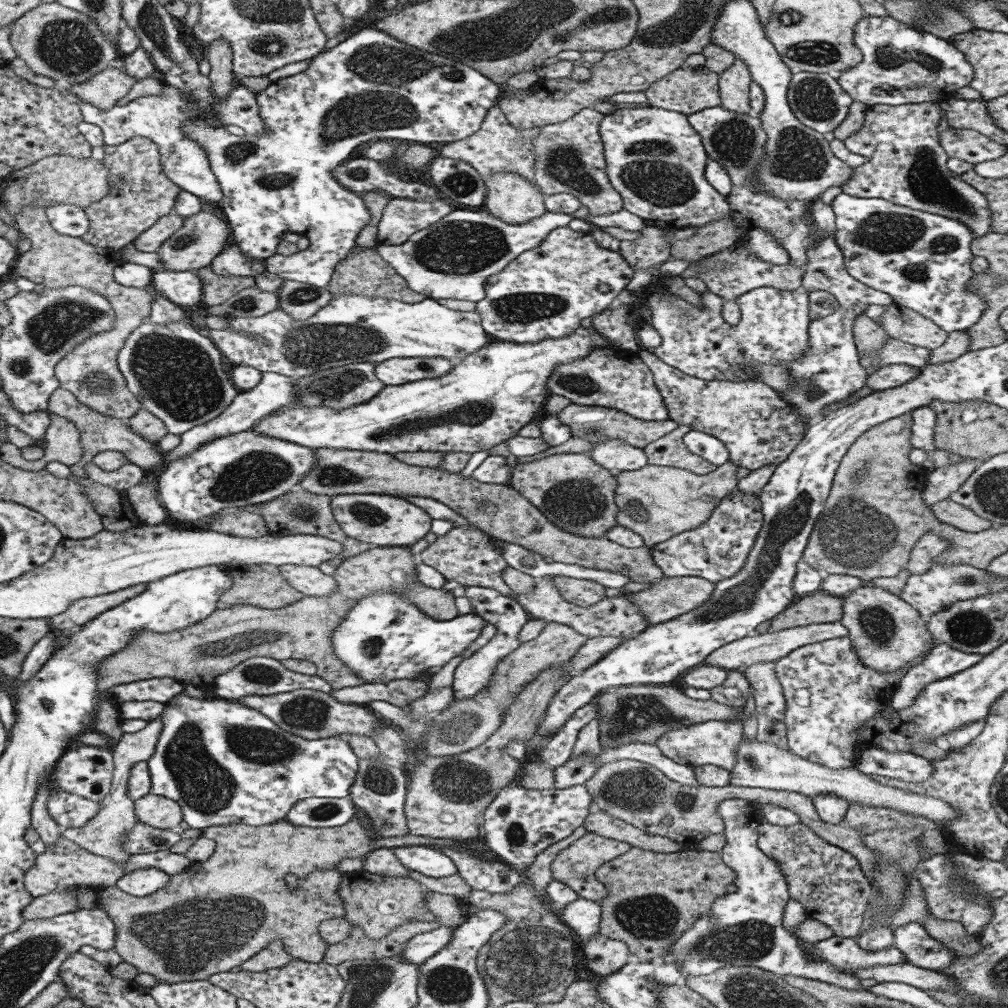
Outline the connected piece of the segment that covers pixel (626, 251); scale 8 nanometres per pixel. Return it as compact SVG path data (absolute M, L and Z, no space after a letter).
M649 223L636 240L620 241L619 253L633 271L647 270L670 260L669 238L664 229Z

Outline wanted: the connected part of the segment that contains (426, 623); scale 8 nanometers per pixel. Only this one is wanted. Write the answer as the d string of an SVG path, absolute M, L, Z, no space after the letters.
M377 592L354 603L344 620L333 630L332 646L336 656L345 662L366 683L382 683L391 680L414 679L430 669L438 670L457 654L464 652L480 634L481 628L488 625L486 619L474 612L459 615L452 620L434 620L424 614L401 592Z

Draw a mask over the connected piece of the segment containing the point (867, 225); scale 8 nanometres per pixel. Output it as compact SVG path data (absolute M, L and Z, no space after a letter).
M844 192L838 194L832 201L831 205L836 215L836 228L834 230L835 241L839 244L840 250L843 252L844 264L850 276L863 282L870 288L889 294L893 298L894 303L905 306L906 308L932 320L936 326L940 326L940 329L948 334L955 331L966 331L968 328L972 328L972 325L977 324L980 320L980 316L982 316L982 313L986 308L986 303L981 296L978 296L975 292L967 289L967 282L975 274L970 268L970 263L974 258L974 254L972 254L971 251L971 242L974 236L967 224L964 224L961 220L946 218L946 216L935 215L921 210L914 210L913 208L908 208L904 205L894 204L889 200L850 196Z

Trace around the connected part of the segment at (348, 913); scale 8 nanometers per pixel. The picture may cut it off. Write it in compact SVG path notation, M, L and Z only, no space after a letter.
M365 871L342 874L337 893L345 907L344 918L351 926L361 926L363 934L370 940L380 940L392 930L409 920L438 920L426 908L424 898L428 890L410 877L386 877Z

